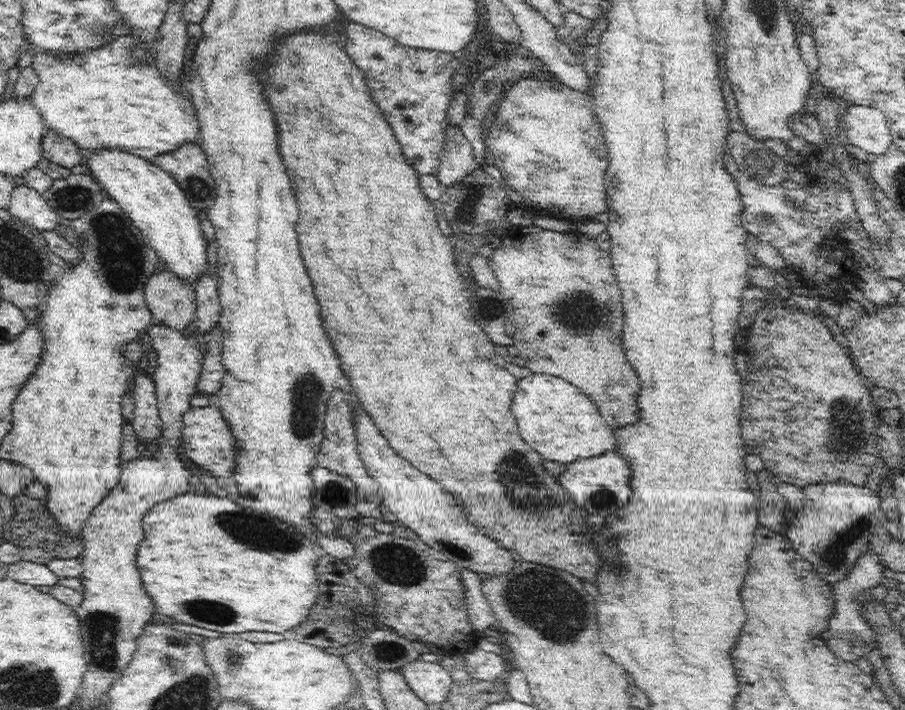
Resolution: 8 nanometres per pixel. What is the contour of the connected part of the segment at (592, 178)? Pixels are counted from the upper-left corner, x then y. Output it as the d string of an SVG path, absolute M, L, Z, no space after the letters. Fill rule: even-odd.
M549 75L528 77L508 87L494 112L495 126L490 130L496 132L490 132L486 140L484 158L501 171L502 180L556 218L598 214L607 209L602 180L609 156L593 94L570 90Z

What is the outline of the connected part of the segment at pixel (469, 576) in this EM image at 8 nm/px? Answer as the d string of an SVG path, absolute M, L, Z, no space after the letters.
M464 569L464 583L466 583L466 593L468 593L469 621L474 632L484 634L486 630L497 628L498 617L483 596L477 574Z

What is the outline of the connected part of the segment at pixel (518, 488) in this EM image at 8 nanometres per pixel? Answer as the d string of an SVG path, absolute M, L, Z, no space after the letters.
M331 28L316 32L316 36L314 34L290 36L286 38L286 44L288 48L280 46L281 50L284 50L284 56L280 54L280 68L272 68L272 72L268 72L268 98L272 96L270 102L278 116L280 134L282 134L280 152L284 154L284 160L288 164L288 174L292 176L292 188L294 188L296 202L300 208L300 220L296 224L300 256L316 288L314 290L316 302L320 306L320 314L324 316L322 328L334 346L342 374L350 378L352 392L360 398L360 404L370 414L376 429L398 453L398 456L408 460L419 472L424 472L432 480L440 482L446 492L456 498L455 503L476 528L484 531L494 541L498 541L505 550L518 554L523 562L572 574L574 578L586 584L598 584L604 556L598 550L598 544L594 542L594 530L590 528L590 513L584 505L572 499L570 491L562 485L560 478L553 476L544 468L542 456L534 448L530 448L516 432L516 422L512 420L510 404L512 404L512 398L516 392L514 386L518 380L514 380L515 376L510 376L508 370L504 370L507 361L502 360L496 346L472 318L470 302L466 298L466 286L452 262L452 250L448 244L449 237L442 236L436 224L437 215L434 216L434 204L422 196L418 188L419 176L417 173L414 174L415 170L400 156L400 148L396 144L397 140L394 140L392 129L388 130L389 127L381 119L380 111L377 110L377 106L365 90L364 79L361 78L360 71L346 57L342 34L334 33Z

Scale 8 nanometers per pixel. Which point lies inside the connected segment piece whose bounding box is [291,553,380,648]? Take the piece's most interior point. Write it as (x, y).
(347, 605)

